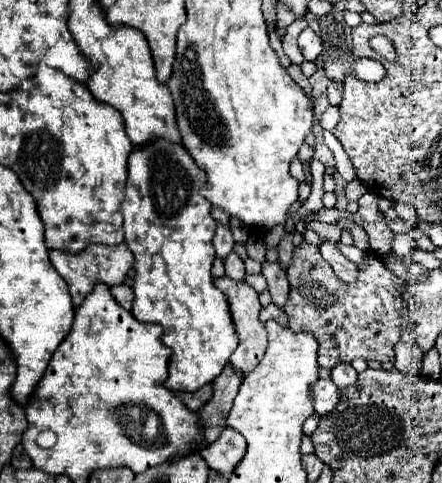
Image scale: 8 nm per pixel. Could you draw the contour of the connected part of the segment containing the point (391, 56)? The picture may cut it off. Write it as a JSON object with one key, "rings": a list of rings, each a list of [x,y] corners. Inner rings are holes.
{"rings":[[[377,35],[375,39],[371,39],[371,41],[369,41],[369,45],[371,45],[371,49],[373,49],[373,51],[377,51],[377,53],[379,53],[381,57],[385,57],[387,61],[397,61],[395,47],[393,47],[393,43],[391,43],[387,37]]]}

